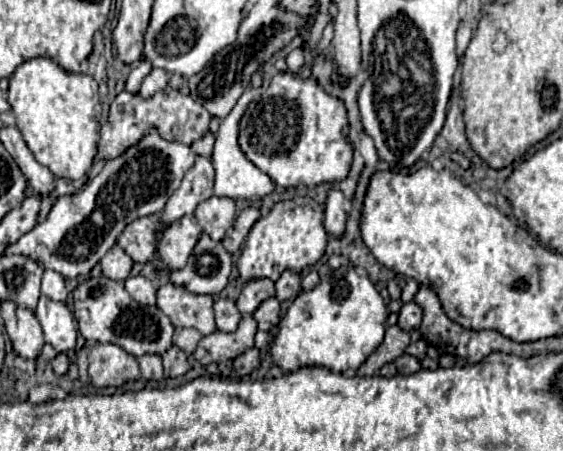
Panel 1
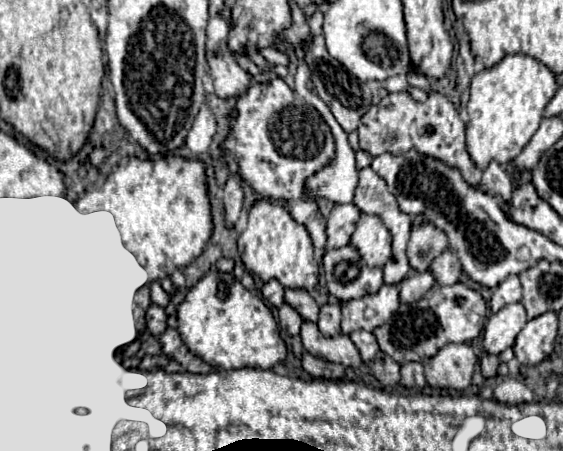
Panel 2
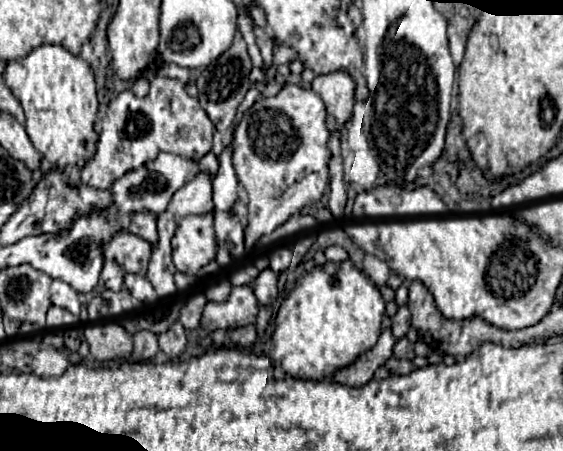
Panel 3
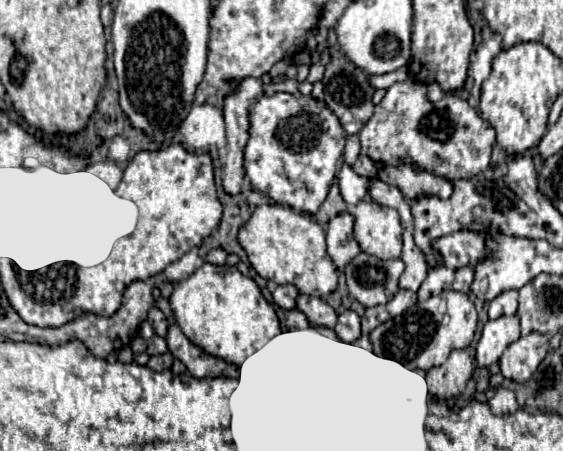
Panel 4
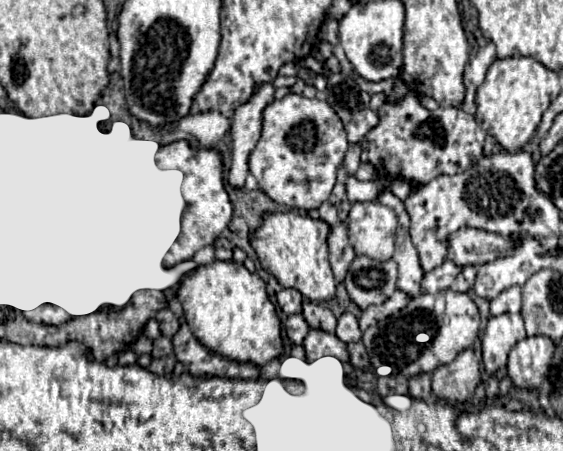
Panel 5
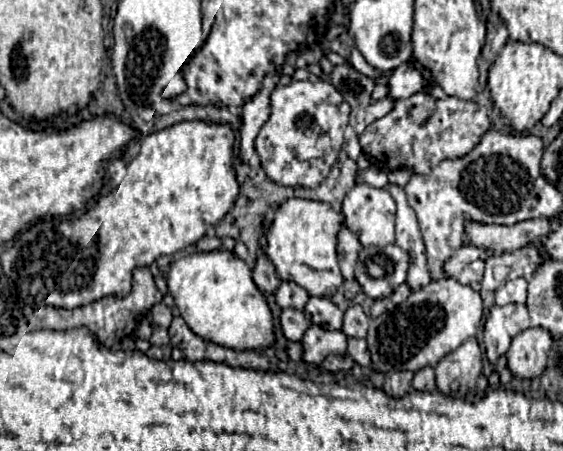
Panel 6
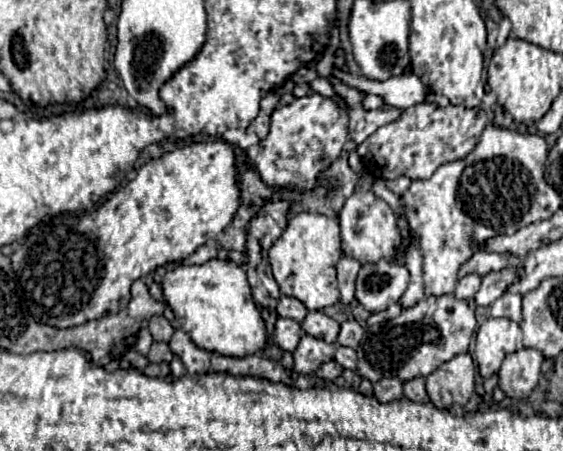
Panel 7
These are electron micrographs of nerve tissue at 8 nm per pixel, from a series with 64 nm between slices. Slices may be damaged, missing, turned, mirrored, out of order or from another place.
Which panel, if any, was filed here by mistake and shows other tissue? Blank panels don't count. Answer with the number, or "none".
none

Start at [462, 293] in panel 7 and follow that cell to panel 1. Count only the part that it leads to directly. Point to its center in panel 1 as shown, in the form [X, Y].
[115, 264]

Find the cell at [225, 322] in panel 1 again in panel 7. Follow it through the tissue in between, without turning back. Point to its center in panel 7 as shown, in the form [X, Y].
[350, 335]

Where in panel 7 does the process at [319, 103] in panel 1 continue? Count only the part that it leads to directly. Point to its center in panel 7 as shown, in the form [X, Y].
[307, 136]

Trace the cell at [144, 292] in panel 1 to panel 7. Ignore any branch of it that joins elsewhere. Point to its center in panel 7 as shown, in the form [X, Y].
[483, 262]

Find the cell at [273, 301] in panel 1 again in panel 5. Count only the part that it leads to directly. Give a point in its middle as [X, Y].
[296, 327]

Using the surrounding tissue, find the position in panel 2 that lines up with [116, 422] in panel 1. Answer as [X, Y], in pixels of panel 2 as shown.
[446, 423]

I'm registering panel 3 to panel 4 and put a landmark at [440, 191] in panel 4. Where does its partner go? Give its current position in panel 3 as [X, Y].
[130, 196]

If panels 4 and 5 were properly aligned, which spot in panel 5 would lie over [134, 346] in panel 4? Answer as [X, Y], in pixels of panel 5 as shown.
[135, 348]

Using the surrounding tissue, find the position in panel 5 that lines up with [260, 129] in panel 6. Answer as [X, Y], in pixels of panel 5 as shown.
[257, 146]

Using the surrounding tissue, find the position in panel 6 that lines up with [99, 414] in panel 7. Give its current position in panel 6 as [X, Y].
[106, 395]

